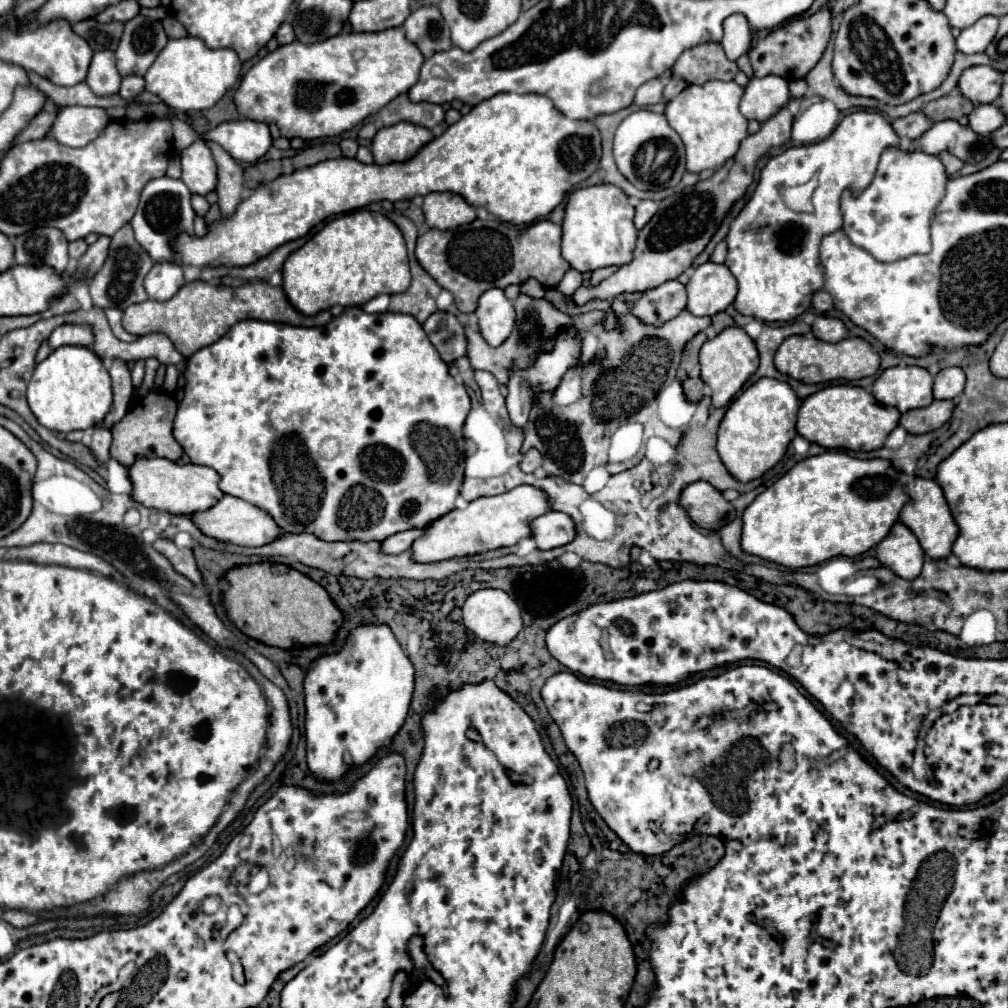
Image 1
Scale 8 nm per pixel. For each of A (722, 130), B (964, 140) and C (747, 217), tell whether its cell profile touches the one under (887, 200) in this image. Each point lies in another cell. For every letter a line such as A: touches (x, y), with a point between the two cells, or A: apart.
A: apart
B: touches (921, 150)
C: touches (866, 186)

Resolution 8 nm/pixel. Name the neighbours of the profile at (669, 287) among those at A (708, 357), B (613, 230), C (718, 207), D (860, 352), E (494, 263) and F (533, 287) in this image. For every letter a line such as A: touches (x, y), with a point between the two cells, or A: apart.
A: apart
B: apart
C: touches (660, 284)
D: apart
E: apart
F: apart

